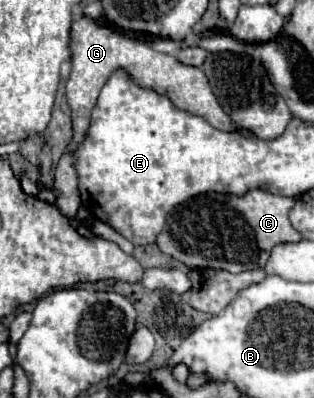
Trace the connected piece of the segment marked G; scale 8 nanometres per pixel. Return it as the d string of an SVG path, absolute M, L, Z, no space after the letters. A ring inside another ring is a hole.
M79 18L77 22L73 22L69 48L71 48L73 70L67 80L67 102L71 106L73 138L57 164L55 184L53 184L55 192L57 192L55 204L61 210L61 214L65 214L65 216L69 216L69 200L79 200L77 170L75 170L77 146L85 140L85 134L89 130L89 114L97 102L101 86L105 86L105 82L109 80L109 74L113 74L113 70L119 70L119 68L129 70L129 76L133 78L133 82L137 82L137 86L153 88L153 90L157 90L157 94L165 94L179 110L185 110L189 114L197 114L197 116L205 118L213 128L237 130L237 126L231 122L231 118L221 110L203 70L195 68L195 66L185 66L179 60L175 60L173 56L153 50L147 40L135 40L121 32L115 32L109 26L99 26L95 20Z

